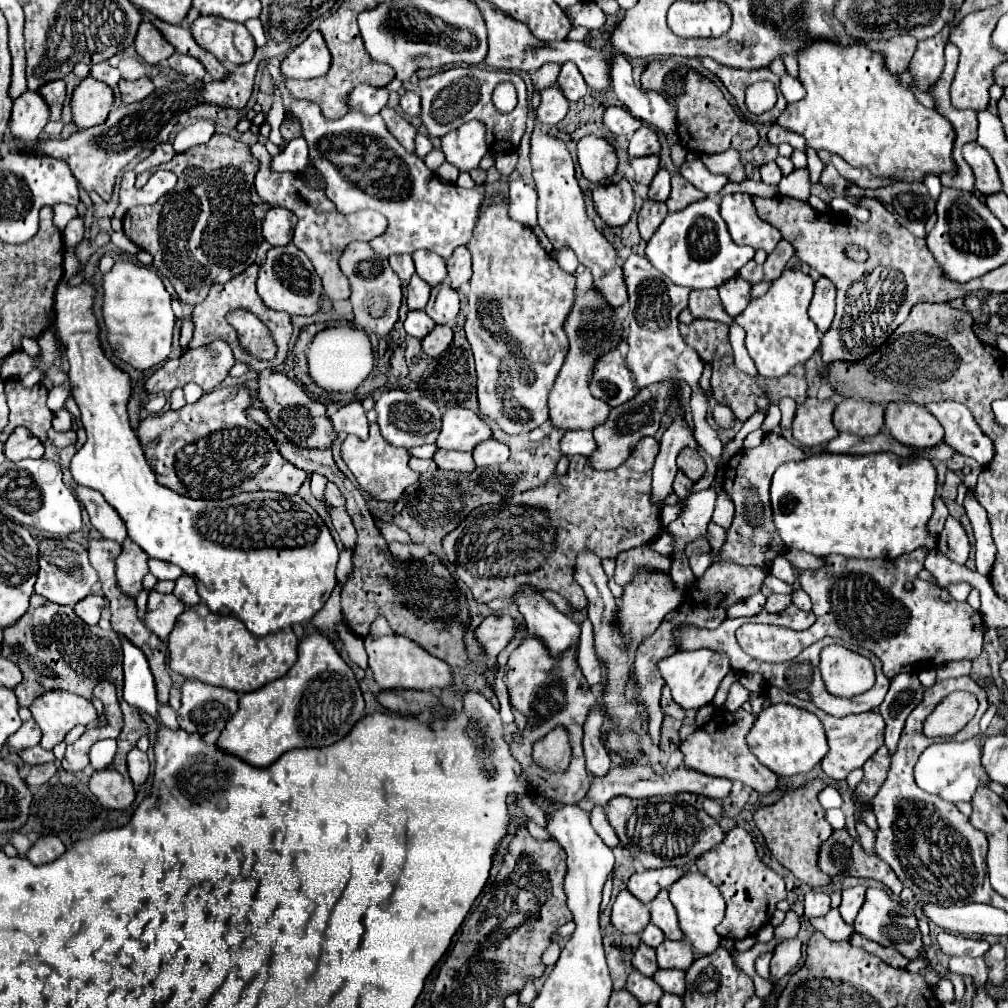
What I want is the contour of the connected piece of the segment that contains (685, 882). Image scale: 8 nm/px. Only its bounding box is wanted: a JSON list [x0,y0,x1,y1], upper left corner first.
[670,870,724,954]

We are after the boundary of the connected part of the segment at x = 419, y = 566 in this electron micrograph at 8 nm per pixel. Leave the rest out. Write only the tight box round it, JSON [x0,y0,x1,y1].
[250,410,470,668]

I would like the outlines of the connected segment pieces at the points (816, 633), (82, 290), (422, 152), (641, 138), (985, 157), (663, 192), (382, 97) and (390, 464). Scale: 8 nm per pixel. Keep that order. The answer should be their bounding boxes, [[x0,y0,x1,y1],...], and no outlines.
[[738,548,982,680],[54,282,338,636],[414,134,432,158],[628,126,660,156],[964,142,1002,196],[650,168,670,202],[348,84,388,116],[340,424,418,500]]

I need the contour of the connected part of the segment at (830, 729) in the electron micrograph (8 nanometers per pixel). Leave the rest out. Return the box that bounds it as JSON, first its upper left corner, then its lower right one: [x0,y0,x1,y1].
[766,686,886,780]

